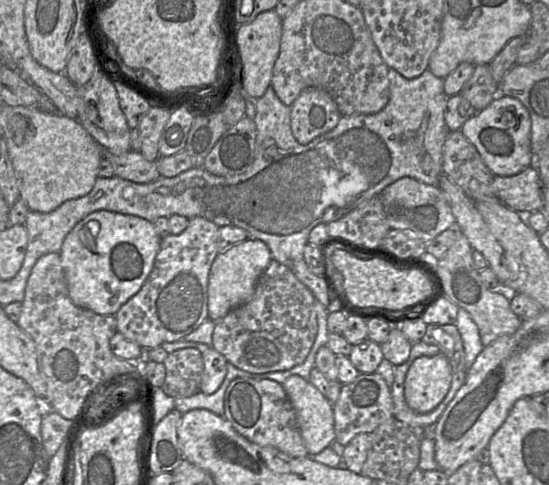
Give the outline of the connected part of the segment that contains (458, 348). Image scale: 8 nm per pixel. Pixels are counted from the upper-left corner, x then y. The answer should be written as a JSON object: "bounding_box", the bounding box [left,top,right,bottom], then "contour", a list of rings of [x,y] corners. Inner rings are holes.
{"bounding_box":[421,324,467,404],"contour":[[[427,324],[426,332],[421,341],[437,346],[450,362],[452,371],[451,385],[442,400],[443,403],[449,404],[463,385],[467,374],[464,347],[460,333],[455,324]]]}

